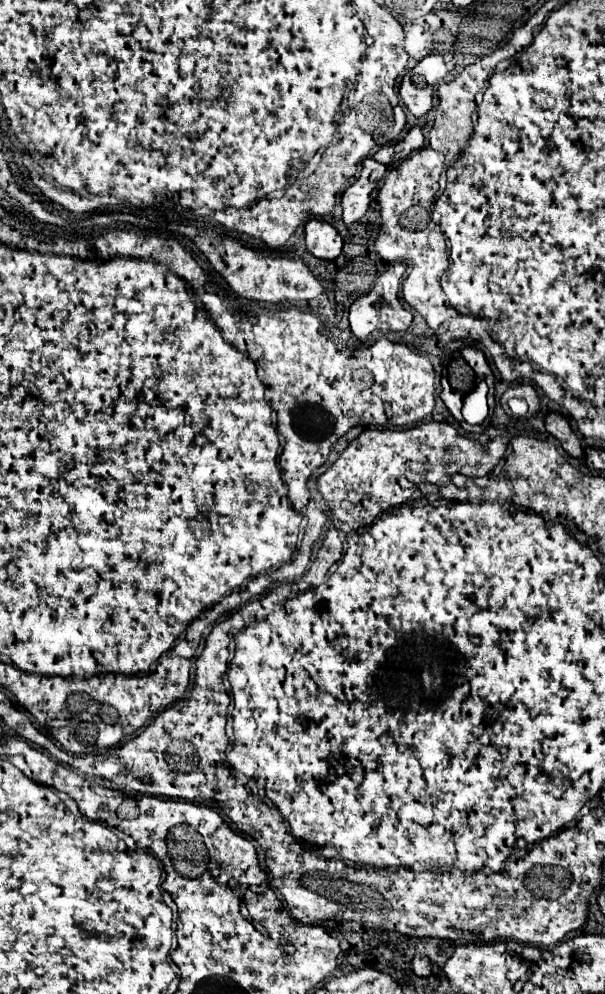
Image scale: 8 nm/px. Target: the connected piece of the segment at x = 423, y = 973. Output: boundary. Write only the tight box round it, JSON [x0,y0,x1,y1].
[412,956,432,978]

